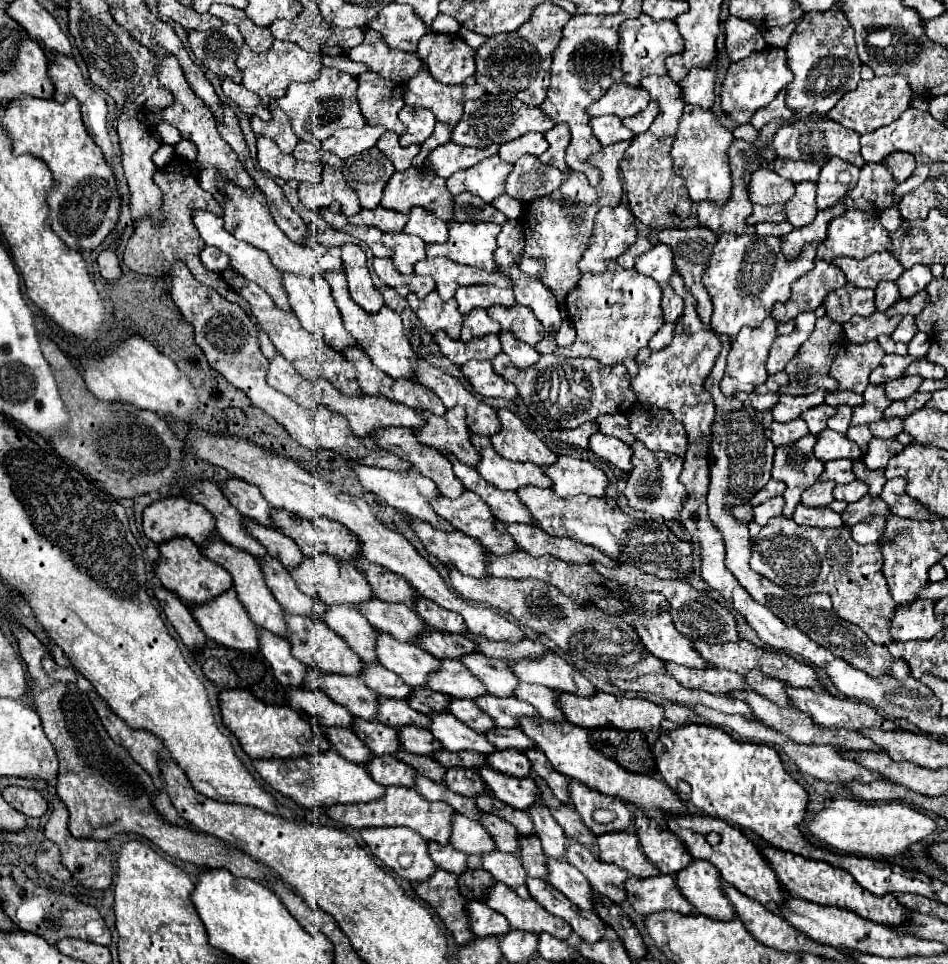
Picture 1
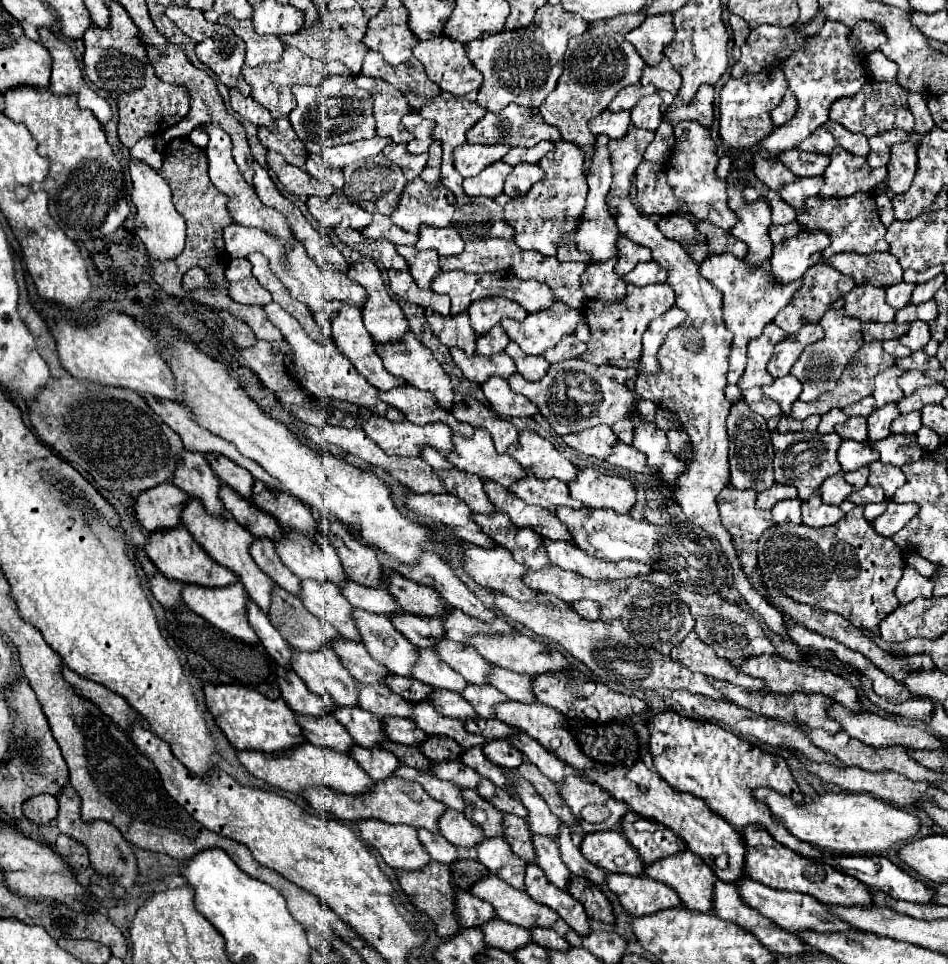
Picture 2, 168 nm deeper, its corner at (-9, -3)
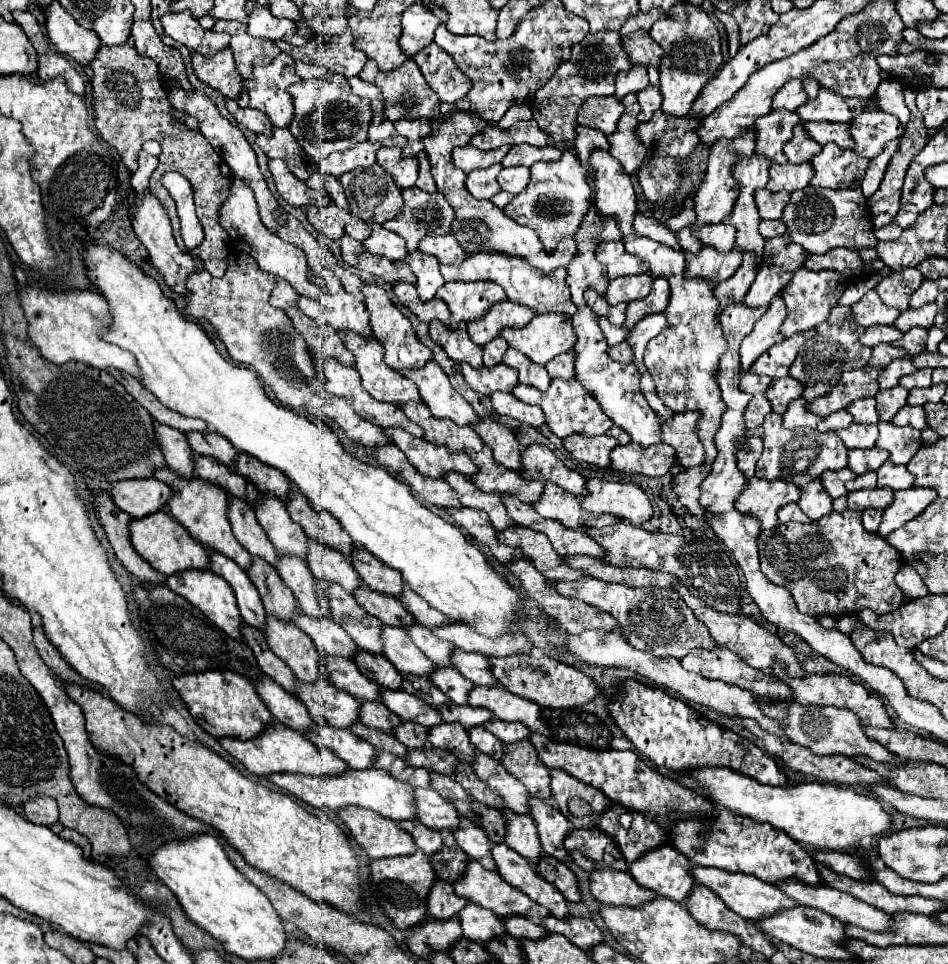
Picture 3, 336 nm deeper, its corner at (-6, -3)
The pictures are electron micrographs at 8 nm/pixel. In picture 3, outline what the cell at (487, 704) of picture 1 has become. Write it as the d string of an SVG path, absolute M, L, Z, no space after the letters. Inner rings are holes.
M436 666L434 674L430 676L434 686L438 686L454 704L466 704L468 702L468 692L474 688L474 684L464 678L454 666L442 668Z

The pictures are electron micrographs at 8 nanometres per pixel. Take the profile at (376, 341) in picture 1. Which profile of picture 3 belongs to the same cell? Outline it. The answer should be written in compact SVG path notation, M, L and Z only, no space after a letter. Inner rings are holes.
M428 362L424 368L402 372L410 378L434 418L448 418L458 426L472 426L480 422L480 416L474 408L452 388L448 376L436 362Z

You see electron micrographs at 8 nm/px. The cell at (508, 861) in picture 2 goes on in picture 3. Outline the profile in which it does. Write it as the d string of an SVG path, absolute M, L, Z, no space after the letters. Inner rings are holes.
M460 818L460 826L458 830L450 830L456 838L456 844L474 860L478 860L484 868L488 870L496 870L494 858L490 854L492 850L492 842L488 840L486 832L480 830L478 824L474 824L470 818Z

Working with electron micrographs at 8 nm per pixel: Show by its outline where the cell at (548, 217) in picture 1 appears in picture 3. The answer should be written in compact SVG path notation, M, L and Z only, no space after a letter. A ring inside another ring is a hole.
M628 94L620 102L626 106L626 112L618 120L616 132L608 136L608 142L610 142L608 152L614 158L620 158L620 164L624 166L626 174L632 174L638 170L638 166L642 164L646 156L646 148L636 138L636 124L638 124L636 116L638 116L640 104L636 100L636 94Z

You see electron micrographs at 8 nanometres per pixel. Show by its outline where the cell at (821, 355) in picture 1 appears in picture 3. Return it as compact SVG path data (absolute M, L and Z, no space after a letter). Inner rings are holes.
M834 306L834 310L830 310L830 316L826 318L826 322L816 326L816 336L804 342L802 350L798 352L798 358L790 368L790 376L800 380L806 386L802 398L812 402L814 398L824 396L840 382L840 376L844 372L856 370L868 364L870 348L860 344L862 334L864 334L864 328L854 320L852 308Z

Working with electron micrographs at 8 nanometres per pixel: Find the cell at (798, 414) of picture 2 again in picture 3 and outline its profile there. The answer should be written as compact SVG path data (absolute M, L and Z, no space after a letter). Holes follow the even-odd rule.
M858 368L858 370L850 370L848 374L842 374L840 384L832 392L810 402L808 410L818 414L820 418L826 418L832 412L846 408L858 398L876 396L878 374L880 374L880 368Z

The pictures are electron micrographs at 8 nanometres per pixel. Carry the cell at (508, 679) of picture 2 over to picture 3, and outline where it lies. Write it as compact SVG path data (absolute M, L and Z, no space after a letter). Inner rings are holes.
M454 648L454 664L456 668L466 676L470 678L474 684L486 684L486 686L494 686L498 684L492 676L490 676L490 666L488 666L488 658L484 658L482 654L474 654L474 652L464 652L464 650L458 650Z

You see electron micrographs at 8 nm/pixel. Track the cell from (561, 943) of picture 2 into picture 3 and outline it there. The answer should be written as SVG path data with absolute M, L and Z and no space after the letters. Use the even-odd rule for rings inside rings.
M502 918L502 924L506 926L506 932L514 938L530 938L530 940L538 940L546 934L546 930L534 922L530 922L528 918Z

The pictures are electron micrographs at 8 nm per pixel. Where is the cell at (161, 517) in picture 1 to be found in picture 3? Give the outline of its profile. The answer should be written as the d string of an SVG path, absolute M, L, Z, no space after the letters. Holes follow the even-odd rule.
M138 478L126 482L112 482L110 496L114 504L132 518L144 518L166 506L172 496L170 486L156 478Z

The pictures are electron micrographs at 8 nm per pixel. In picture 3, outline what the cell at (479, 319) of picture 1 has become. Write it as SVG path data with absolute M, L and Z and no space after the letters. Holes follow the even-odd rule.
M500 336L494 338L492 342L488 342L488 344L484 346L484 366L490 368L490 366L500 364L506 350L508 350L508 344L506 344L506 340L500 338Z

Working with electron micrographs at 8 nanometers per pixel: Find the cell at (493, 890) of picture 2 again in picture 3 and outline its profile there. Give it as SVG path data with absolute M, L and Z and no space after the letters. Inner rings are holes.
M468 860L468 868L452 886L458 896L492 910L500 918L510 914L524 914L534 906L526 894L504 882L498 872L486 870L480 862L474 860Z

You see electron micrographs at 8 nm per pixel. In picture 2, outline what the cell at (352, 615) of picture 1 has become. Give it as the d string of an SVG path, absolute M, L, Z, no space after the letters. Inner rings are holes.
M301 582L301 588L301 600L311 614L333 626L341 636L361 642L357 624L351 618L353 606L349 606L349 600L341 594L339 586L329 582Z

